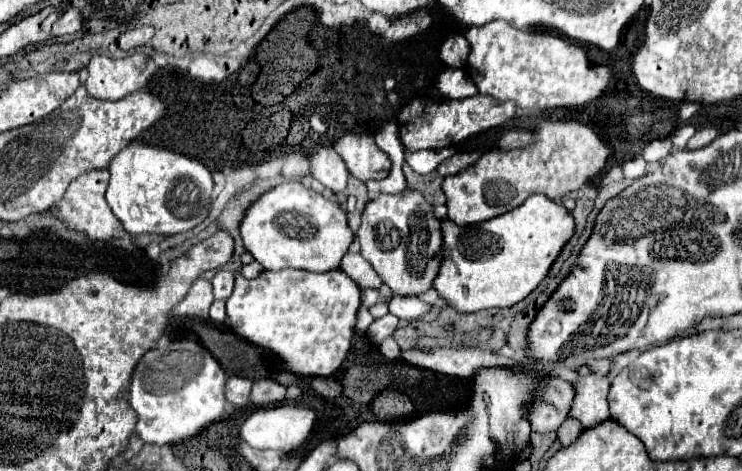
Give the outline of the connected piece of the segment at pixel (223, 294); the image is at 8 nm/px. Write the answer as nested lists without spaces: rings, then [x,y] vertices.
[[[221,269],[211,279],[211,285],[213,285],[213,297],[215,299],[227,299],[231,295],[231,291],[233,291],[233,273]]]

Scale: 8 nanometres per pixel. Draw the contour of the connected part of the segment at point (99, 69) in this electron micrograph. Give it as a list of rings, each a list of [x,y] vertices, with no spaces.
[[[133,53],[125,59],[109,59],[95,55],[87,65],[87,93],[101,101],[119,101],[135,91],[143,91],[155,73],[155,63],[143,53]]]

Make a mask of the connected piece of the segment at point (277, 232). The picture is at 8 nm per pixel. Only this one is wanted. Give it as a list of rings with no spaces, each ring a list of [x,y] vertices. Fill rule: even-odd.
[[[285,181],[255,199],[243,213],[239,235],[245,251],[251,253],[263,269],[271,271],[305,269],[311,273],[325,273],[337,269],[353,241],[347,215],[339,203],[297,181]]]

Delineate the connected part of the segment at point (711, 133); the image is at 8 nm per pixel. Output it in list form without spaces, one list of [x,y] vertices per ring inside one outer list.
[[[705,127],[705,129],[699,129],[691,139],[689,139],[689,143],[687,143],[687,147],[689,149],[701,149],[701,147],[705,147],[705,145],[709,145],[713,139],[717,137],[717,131],[715,129],[711,129],[711,127]]]

